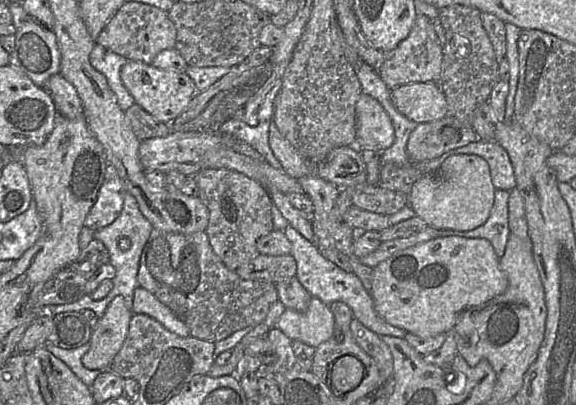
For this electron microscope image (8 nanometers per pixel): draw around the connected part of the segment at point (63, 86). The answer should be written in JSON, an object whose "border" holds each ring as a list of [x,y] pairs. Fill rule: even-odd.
{"border":[[[52,75],[44,89],[50,94],[58,114],[68,119],[83,117],[82,103],[77,91],[63,76]]]}

